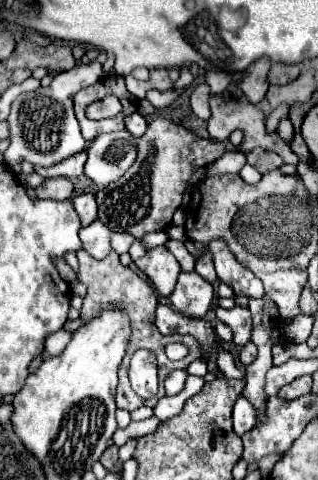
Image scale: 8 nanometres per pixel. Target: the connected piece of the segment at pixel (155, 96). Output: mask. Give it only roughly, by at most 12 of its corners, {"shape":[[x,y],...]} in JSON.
{"shape":[[147,91],[147,101],[155,109],[165,109],[179,91]]}

